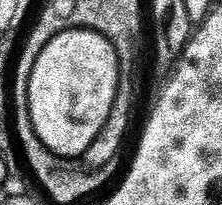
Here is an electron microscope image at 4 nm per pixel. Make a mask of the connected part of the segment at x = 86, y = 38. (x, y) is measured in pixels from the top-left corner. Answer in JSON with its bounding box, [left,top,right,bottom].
[30,30,120,158]

